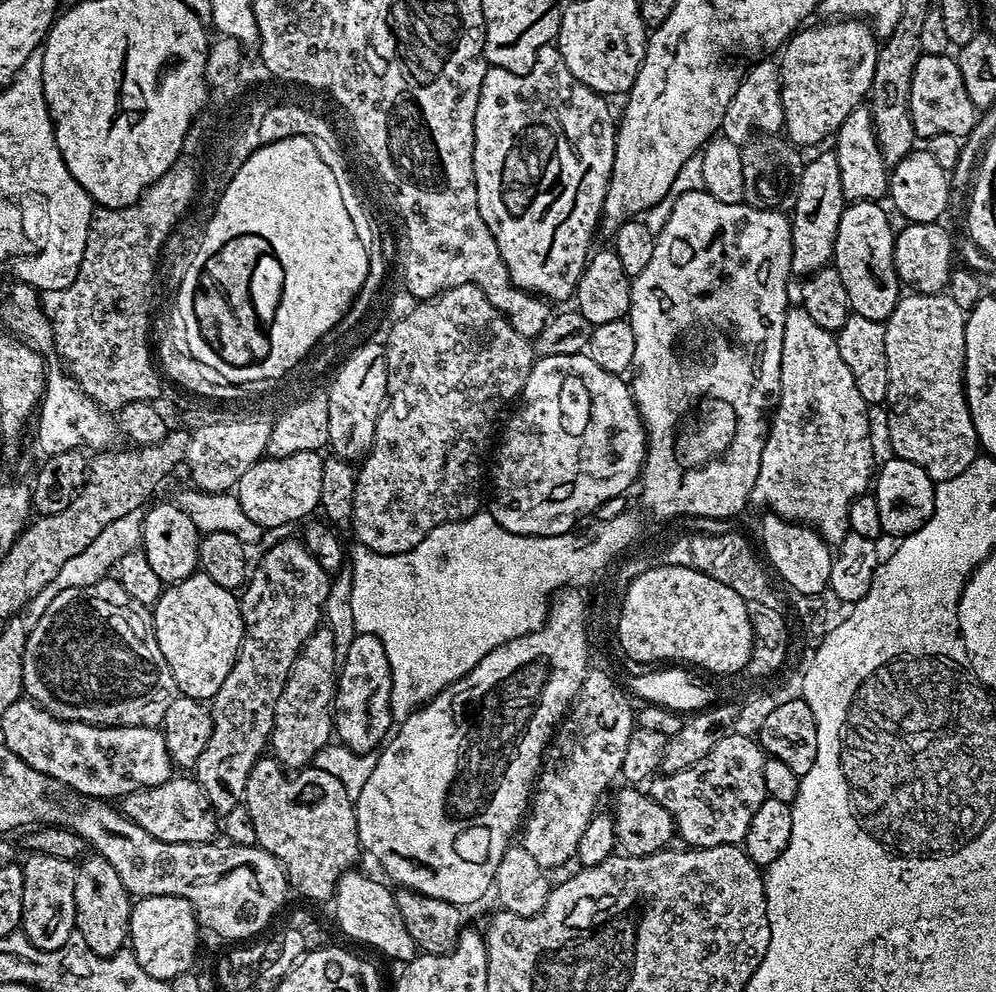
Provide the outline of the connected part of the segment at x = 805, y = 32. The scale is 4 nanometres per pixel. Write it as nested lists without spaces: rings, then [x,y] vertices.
[[[836,18],[824,23],[828,24],[816,24],[813,28],[801,27],[788,39],[778,56],[784,107],[783,131],[793,145],[820,144],[827,136],[829,139],[840,129],[842,122],[846,122],[853,110],[865,103],[872,90],[874,66],[880,53],[880,44],[871,24],[851,18]]]

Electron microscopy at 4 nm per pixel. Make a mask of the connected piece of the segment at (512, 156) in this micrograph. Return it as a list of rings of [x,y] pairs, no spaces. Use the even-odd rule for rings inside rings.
[[[555,43],[542,46],[542,50],[538,50],[538,58],[526,74],[510,74],[510,70],[489,67],[482,82],[478,110],[474,114],[474,182],[478,194],[478,210],[482,214],[482,222],[486,222],[490,234],[494,234],[494,242],[498,242],[502,262],[506,262],[506,270],[514,286],[527,292],[535,292],[537,296],[543,296],[549,302],[573,299],[580,276],[584,273],[584,266],[588,263],[590,255],[588,243],[596,232],[596,224],[598,228],[602,220],[604,199],[614,166],[618,127],[617,117],[615,115],[612,117],[608,104],[609,101],[599,92],[587,88],[585,84],[578,82],[578,78],[574,78],[574,74],[570,74],[566,62],[562,62],[562,54],[556,49]]]

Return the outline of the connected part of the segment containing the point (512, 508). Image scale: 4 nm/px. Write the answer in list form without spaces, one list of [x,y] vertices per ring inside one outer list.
[[[584,352],[572,353],[572,354],[554,354],[552,357],[539,357],[536,363],[533,364],[532,369],[530,370],[530,378],[526,378],[526,386],[524,387],[522,395],[519,397],[518,405],[520,404],[520,409],[513,414],[512,417],[508,420],[508,425],[504,428],[504,437],[499,437],[498,447],[495,449],[496,452],[496,473],[492,476],[492,484],[496,487],[496,497],[492,500],[492,505],[490,505],[490,511],[492,517],[495,518],[499,524],[504,527],[506,530],[510,530],[514,534],[522,534],[523,536],[553,536],[554,534],[562,534],[563,532],[573,531],[577,527],[576,519],[579,516],[584,516],[587,512],[592,512],[595,510],[599,504],[604,504],[607,500],[612,500],[615,496],[620,496],[628,487],[635,485],[640,479],[640,469],[644,466],[644,455],[648,452],[648,433],[644,431],[644,423],[640,420],[640,411],[636,409],[636,403],[632,397],[632,390],[629,384],[629,381],[625,379],[623,375],[607,372],[602,370],[602,366],[598,366],[598,362],[594,362],[590,357],[587,356]]]

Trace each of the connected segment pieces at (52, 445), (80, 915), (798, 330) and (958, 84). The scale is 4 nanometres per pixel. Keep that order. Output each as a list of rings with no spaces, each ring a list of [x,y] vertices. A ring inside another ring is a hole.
[[[53,351],[41,353],[44,362],[44,394],[36,415],[36,440],[41,455],[52,456],[70,450],[90,448],[92,452],[111,449],[120,438],[117,421],[85,394]]]
[[[98,854],[89,855],[79,861],[74,886],[76,903],[76,931],[86,938],[86,946],[99,956],[113,956],[129,943],[128,915],[132,913],[133,901],[118,878],[118,870]]]
[[[802,306],[789,307],[786,314],[786,330],[782,338],[782,374],[780,375],[780,395],[774,408],[774,415],[770,420],[767,436],[764,438],[762,450],[762,462],[758,466],[758,478],[752,487],[751,503],[765,504],[769,513],[783,516],[786,520],[794,520],[798,524],[807,524],[816,531],[830,546],[839,546],[847,538],[848,515],[850,514],[850,502],[858,498],[862,493],[869,491],[874,480],[874,464],[872,468],[872,428],[868,425],[869,404],[858,394],[858,386],[854,386],[854,374],[850,374],[850,366],[842,362],[842,354],[838,350],[838,342],[833,333],[822,330],[810,314]]]
[[[948,54],[921,55],[920,61],[914,66],[908,105],[914,122],[914,130],[920,138],[927,138],[934,134],[967,137],[967,132],[975,126],[976,116],[978,116],[974,102],[970,102],[970,94],[966,94],[966,82],[962,82],[962,70],[958,70],[955,59]]]

